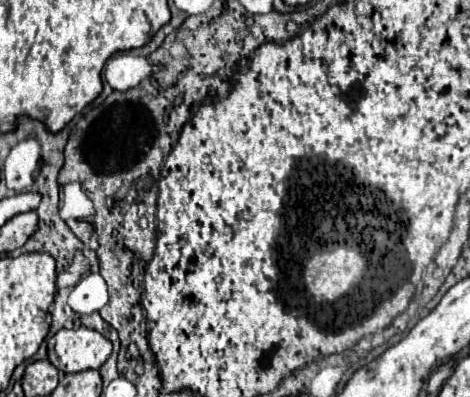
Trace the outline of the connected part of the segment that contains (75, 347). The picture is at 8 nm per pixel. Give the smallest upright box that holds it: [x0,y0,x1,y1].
[48,328,112,374]

